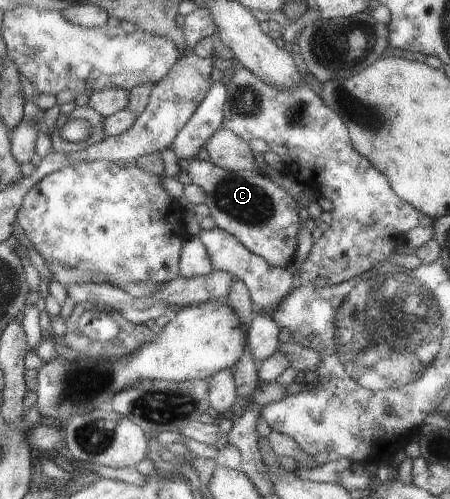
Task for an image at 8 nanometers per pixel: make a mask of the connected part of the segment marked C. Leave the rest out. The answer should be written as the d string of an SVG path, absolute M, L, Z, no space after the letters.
M177 155L179 170L187 173L192 181L206 193L206 205L210 210L212 219L222 230L239 238L254 254L265 258L275 269L292 267L295 252L297 252L297 234L301 230L303 220L299 216L300 204L294 196L291 196L285 188L269 180L263 172L231 171L216 166L212 161L203 162L199 158L179 158Z

